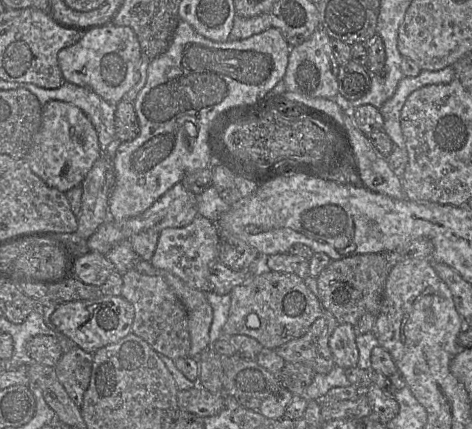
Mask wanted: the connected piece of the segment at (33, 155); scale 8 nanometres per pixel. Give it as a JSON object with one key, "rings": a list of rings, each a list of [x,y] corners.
{"rings":[[[51,100],[43,105],[41,125],[27,154],[27,161],[34,174],[48,186],[66,193],[82,183],[101,156],[97,132],[80,108],[60,100]]]}

